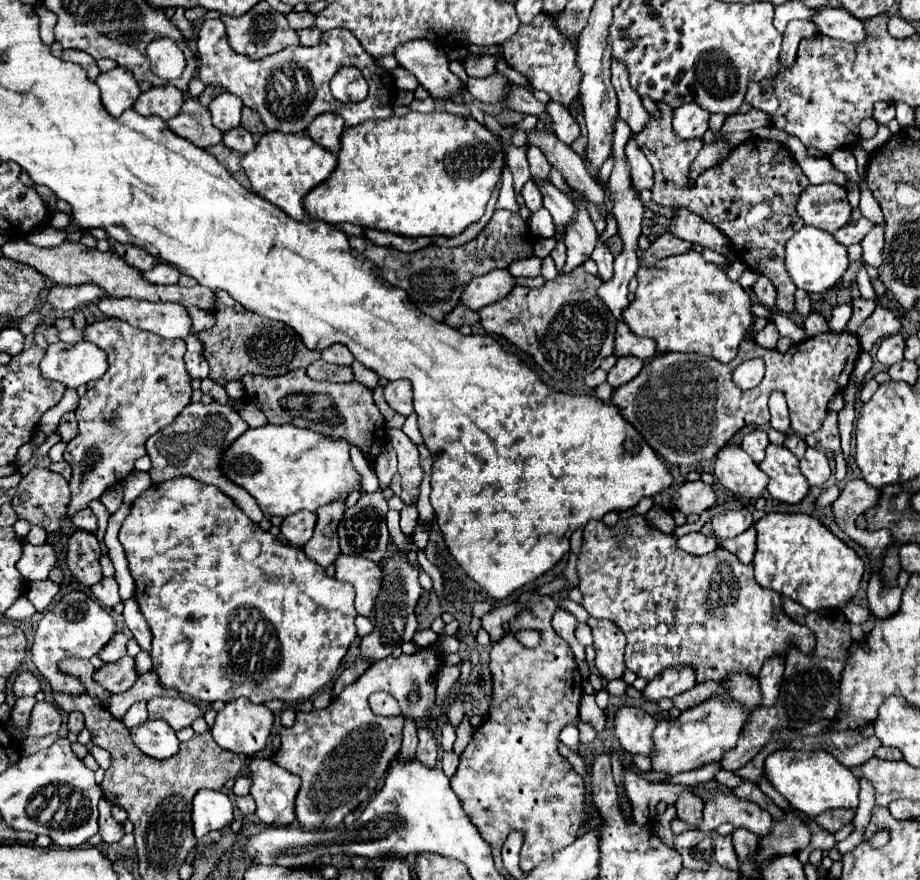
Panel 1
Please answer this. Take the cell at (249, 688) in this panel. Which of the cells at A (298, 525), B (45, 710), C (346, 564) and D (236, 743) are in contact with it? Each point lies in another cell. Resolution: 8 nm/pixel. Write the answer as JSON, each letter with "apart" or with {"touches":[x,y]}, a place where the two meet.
{"A":{"touches":[294,545]},"B":"apart","C":{"touches":[354,592]},"D":{"touches":[247,699]}}

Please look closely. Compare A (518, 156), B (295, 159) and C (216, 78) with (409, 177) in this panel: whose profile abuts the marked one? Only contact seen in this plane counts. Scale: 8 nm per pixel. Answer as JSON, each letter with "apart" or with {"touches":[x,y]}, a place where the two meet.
{"A":{"touches":[504,154]},"B":{"touches":[317,185]},"C":{"touches":[369,119]}}

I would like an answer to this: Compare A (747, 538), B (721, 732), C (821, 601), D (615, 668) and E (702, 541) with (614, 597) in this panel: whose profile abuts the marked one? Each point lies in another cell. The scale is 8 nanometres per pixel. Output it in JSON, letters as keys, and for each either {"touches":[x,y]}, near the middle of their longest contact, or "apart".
{"A":{"touches":[735,555]},"B":{"touches":[740,673]},"C":{"touches":[761,586]},"D":{"touches":[620,630]},"E":{"touches":[692,553]}}

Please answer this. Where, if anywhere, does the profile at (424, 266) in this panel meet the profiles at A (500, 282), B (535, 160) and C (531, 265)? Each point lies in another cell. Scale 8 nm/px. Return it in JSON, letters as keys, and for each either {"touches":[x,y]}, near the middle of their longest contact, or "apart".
{"A":{"touches":[480,275]},"B":"apart","C":{"touches":[520,259]}}

